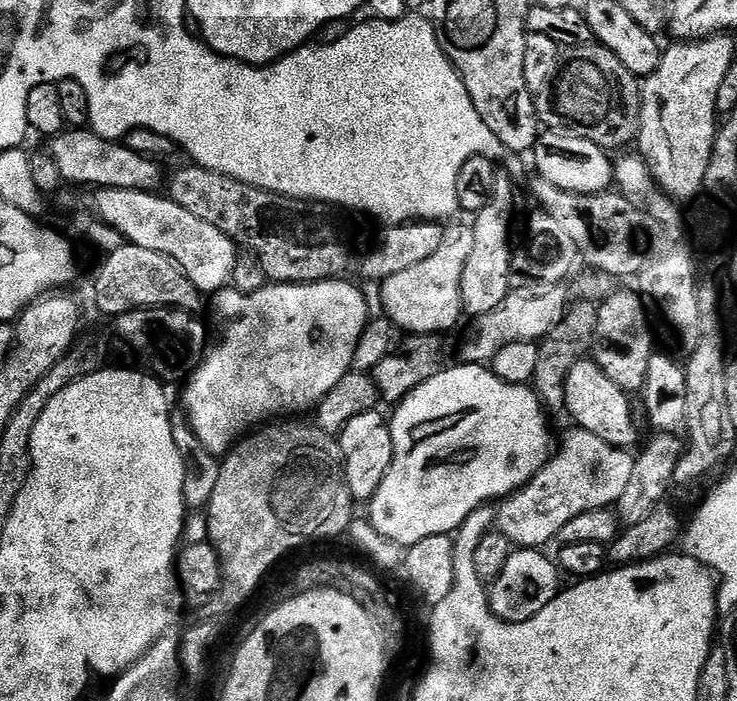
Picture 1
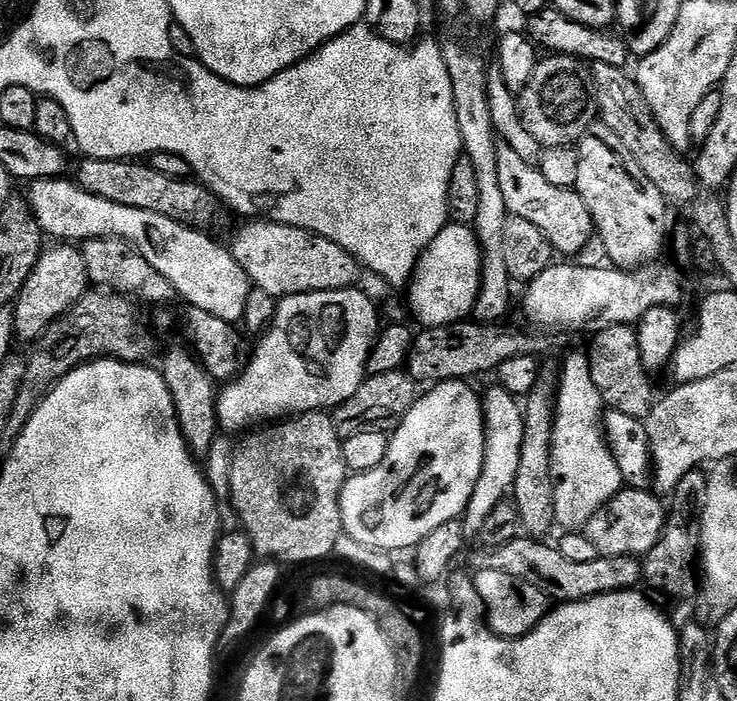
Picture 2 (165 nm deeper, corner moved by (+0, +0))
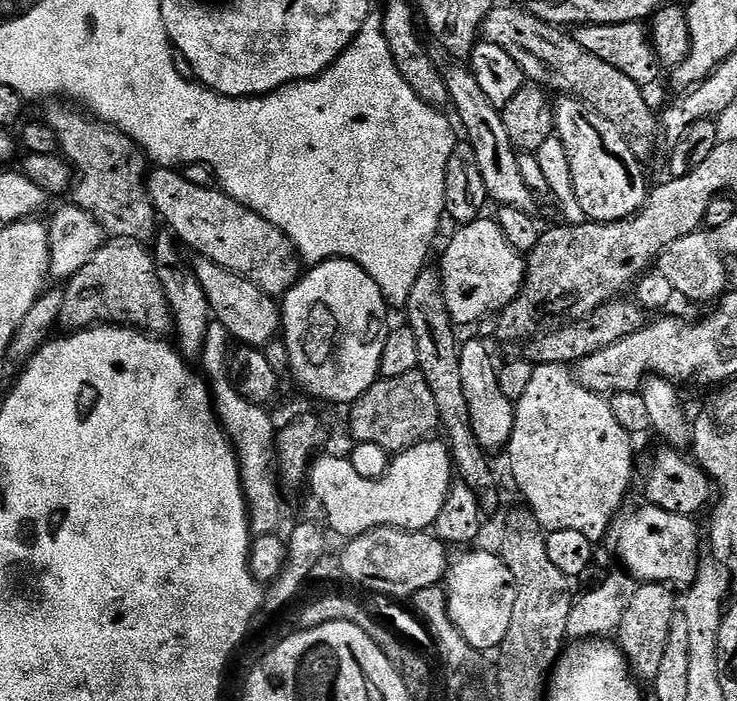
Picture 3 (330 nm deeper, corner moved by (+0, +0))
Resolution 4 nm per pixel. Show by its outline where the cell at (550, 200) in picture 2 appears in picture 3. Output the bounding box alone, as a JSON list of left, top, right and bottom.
[442,62,537,212]

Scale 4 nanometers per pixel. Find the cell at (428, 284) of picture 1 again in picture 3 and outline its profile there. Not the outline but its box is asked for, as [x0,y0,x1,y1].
[438,218,526,324]

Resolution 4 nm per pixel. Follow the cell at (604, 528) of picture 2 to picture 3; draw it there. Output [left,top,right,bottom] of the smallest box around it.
[614,506,698,590]

